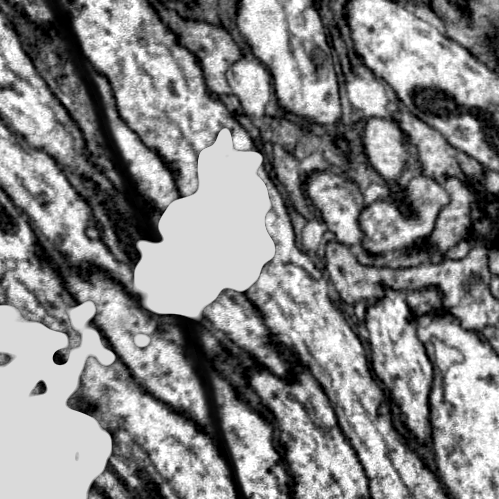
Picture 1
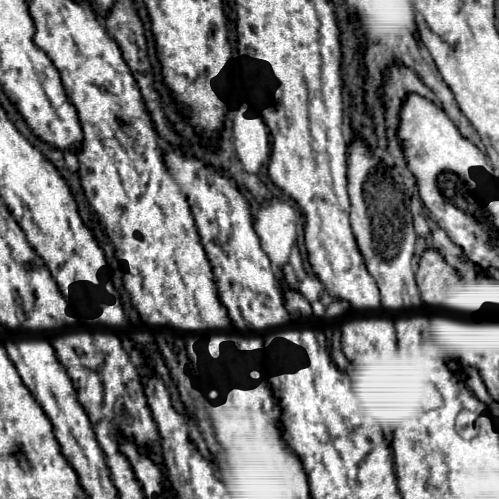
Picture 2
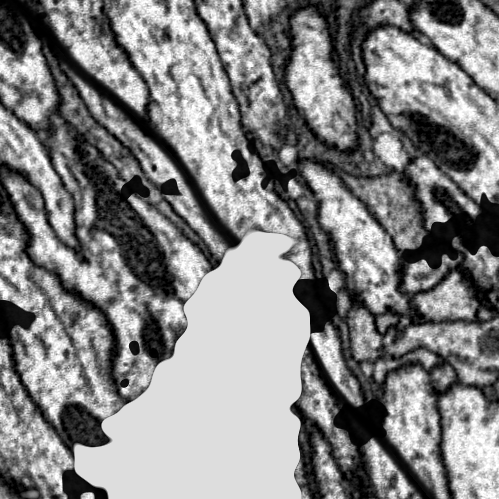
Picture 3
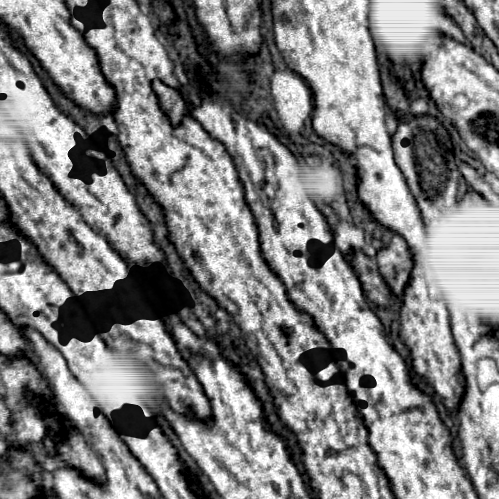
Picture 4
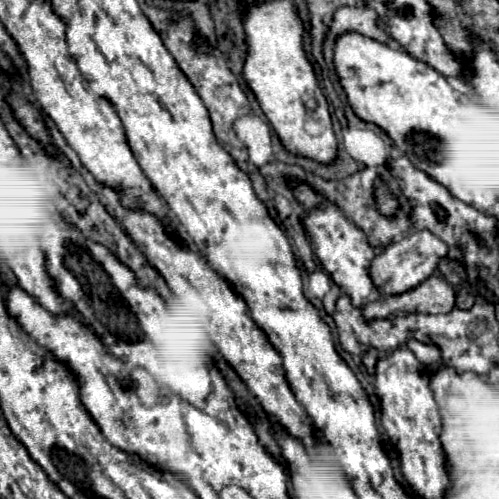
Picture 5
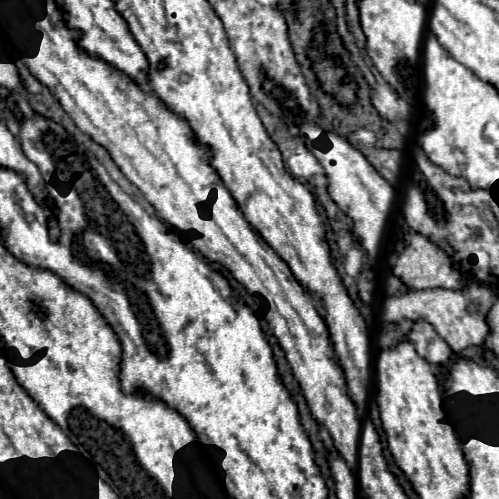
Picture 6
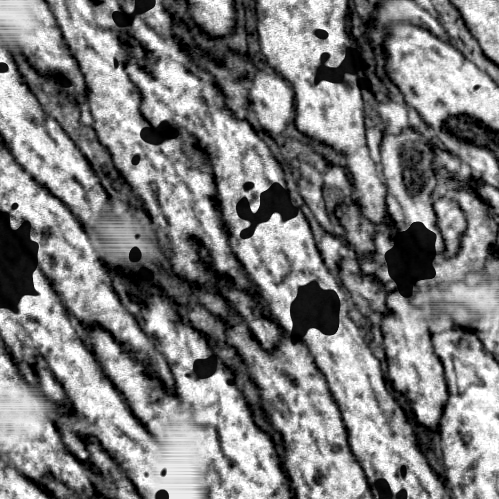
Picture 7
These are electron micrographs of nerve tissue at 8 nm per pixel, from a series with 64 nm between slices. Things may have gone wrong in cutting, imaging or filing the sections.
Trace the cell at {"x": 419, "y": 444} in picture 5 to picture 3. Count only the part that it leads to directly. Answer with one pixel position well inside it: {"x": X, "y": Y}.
{"x": 410, "y": 434}

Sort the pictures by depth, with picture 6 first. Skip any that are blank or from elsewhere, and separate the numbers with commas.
6, 3, 5, 1, 7, 4, 2

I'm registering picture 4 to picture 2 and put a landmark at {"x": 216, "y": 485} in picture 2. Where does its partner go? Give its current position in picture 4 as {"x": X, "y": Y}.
{"x": 280, "y": 470}

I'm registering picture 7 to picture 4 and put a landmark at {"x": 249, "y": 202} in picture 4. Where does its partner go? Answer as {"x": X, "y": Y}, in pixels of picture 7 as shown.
{"x": 228, "y": 202}

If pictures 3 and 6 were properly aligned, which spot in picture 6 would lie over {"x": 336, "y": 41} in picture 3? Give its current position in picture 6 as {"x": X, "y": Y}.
{"x": 343, "y": 13}

